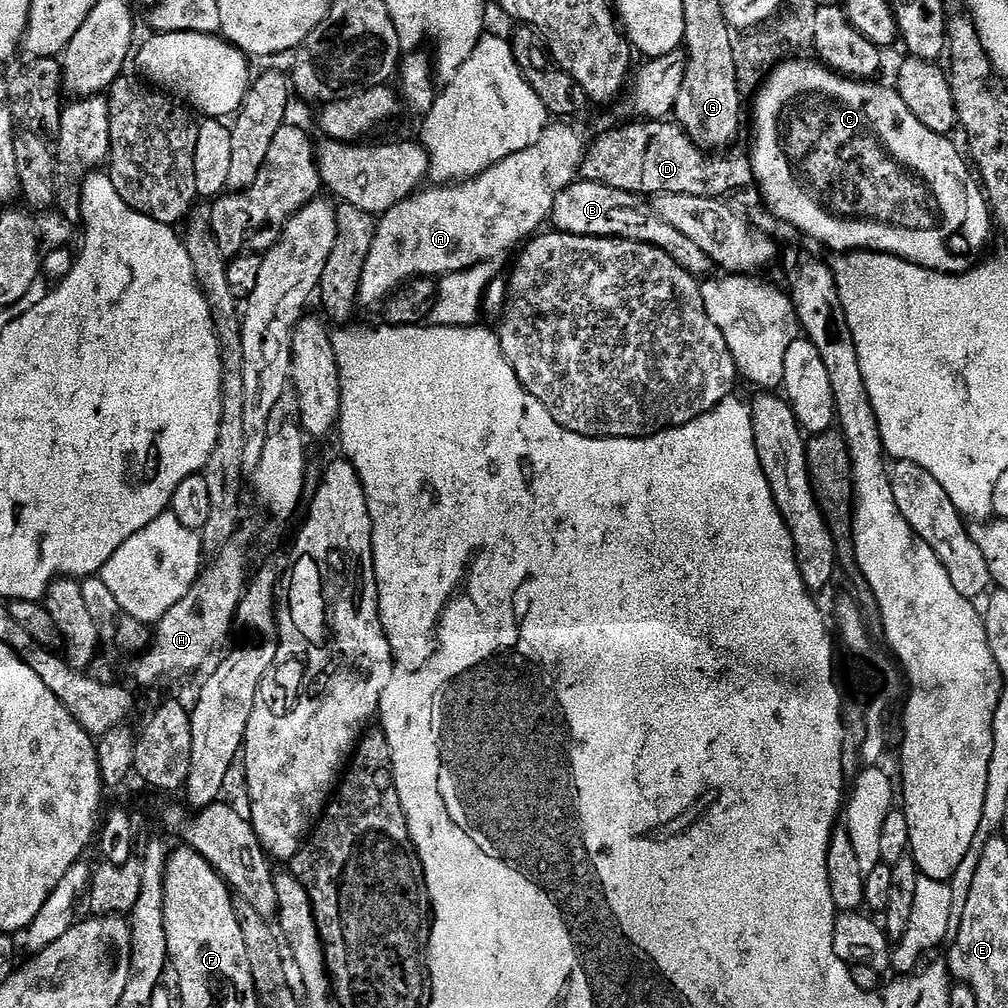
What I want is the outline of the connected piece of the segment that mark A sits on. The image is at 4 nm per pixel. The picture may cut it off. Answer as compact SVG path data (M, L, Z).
M553 123L534 146L511 155L473 180L434 186L430 192L417 191L408 199L398 202L398 206L389 212L383 213L377 219L374 246L370 246L370 258L366 258L366 266L362 270L359 307L379 309L410 280L443 278L451 272L487 264L495 261L495 256L510 251L515 244L523 245L529 238L535 237L549 223L558 196L575 184L580 176L586 140L584 144L579 130L568 124L571 123Z

